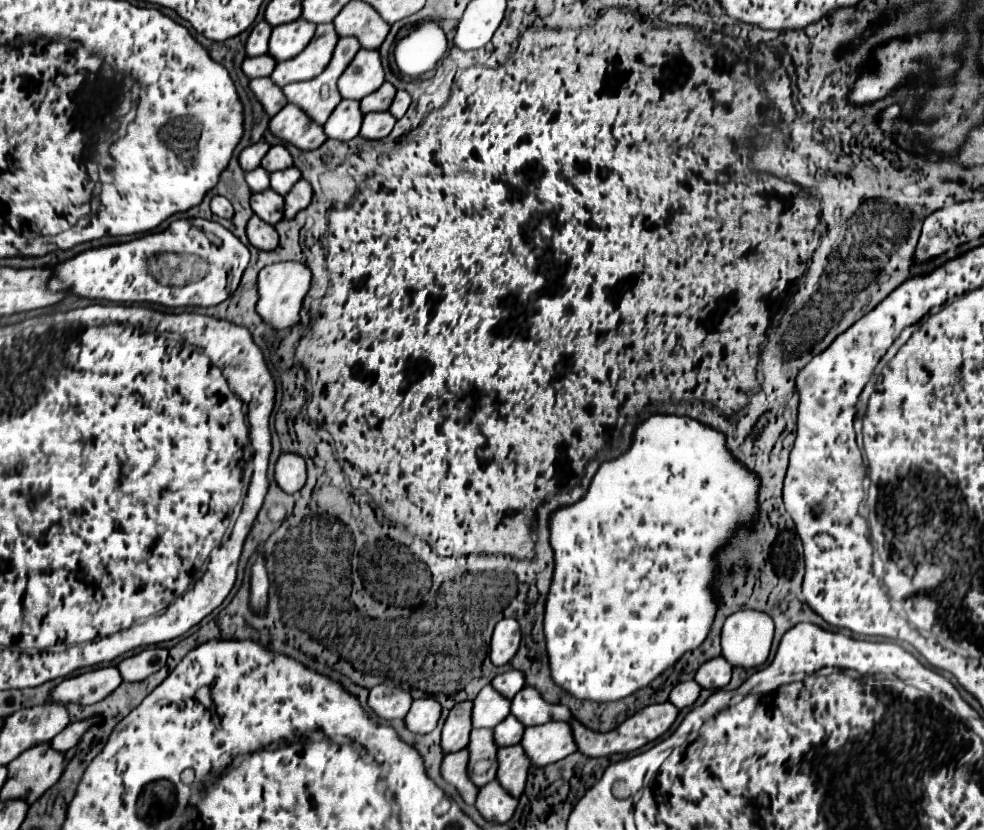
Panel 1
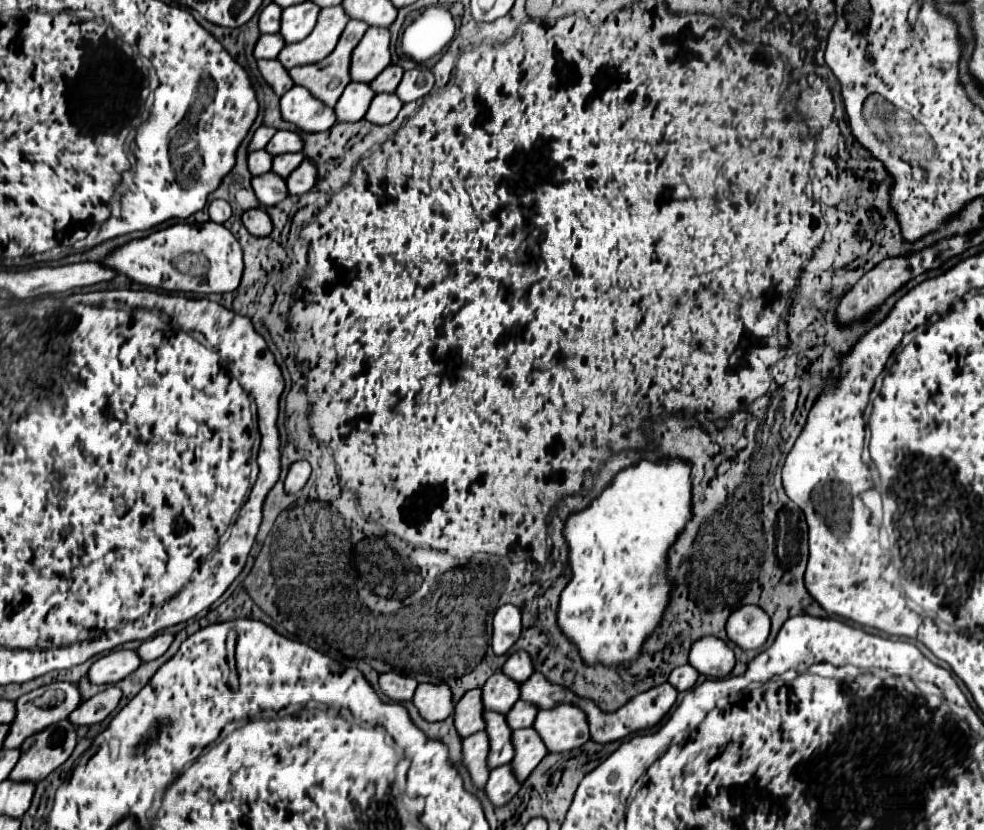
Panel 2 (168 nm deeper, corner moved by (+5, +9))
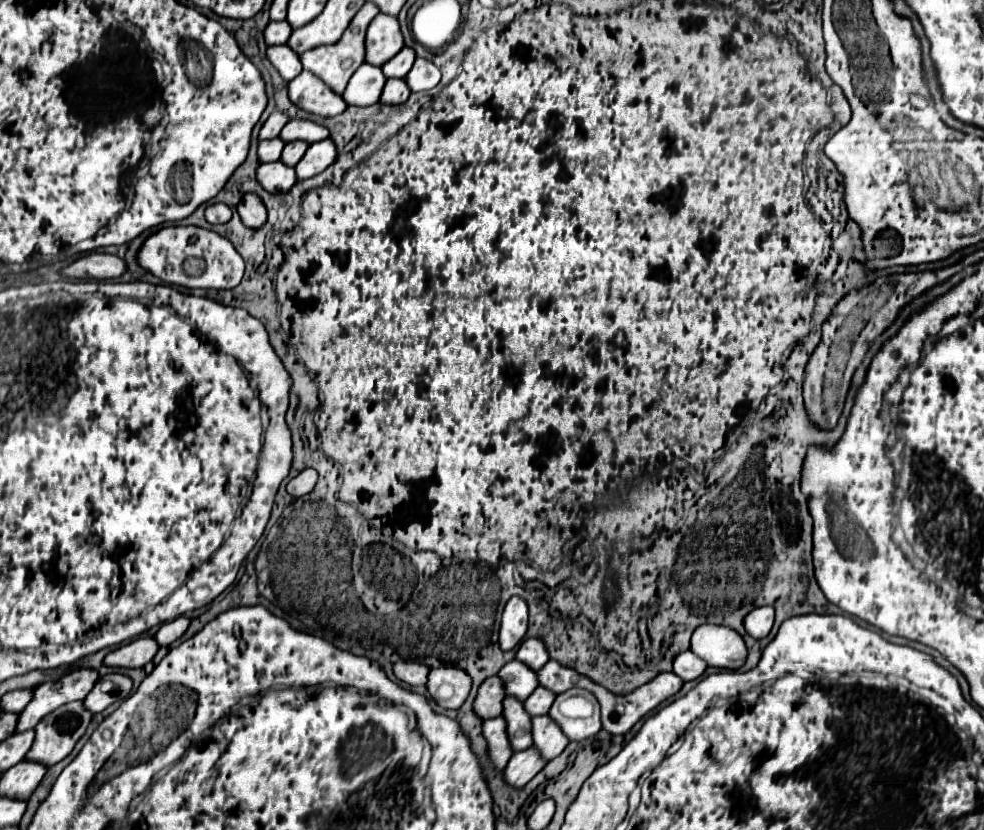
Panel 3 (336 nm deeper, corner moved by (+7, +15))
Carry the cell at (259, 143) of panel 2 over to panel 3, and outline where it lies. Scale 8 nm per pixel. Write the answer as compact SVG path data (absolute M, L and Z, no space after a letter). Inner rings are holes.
M273 111L271 113L271 117L265 121L265 125L263 125L263 129L261 129L261 133L259 133L259 139L263 141L263 139L275 139L279 133L281 133L281 129L287 125L287 121L289 121L289 117L285 115L285 113L281 113L281 111Z

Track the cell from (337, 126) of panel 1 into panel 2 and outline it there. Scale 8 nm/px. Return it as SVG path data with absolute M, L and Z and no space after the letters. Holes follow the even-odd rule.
M349 83L335 105L335 115L339 123L355 123L365 117L365 111L375 93L367 83Z

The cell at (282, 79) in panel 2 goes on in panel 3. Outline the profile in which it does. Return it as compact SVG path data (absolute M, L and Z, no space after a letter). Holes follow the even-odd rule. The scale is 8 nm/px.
M273 45L273 47L269 47L267 57L273 63L273 67L281 73L281 77L285 81L291 81L293 77L297 77L303 71L299 55L289 45Z

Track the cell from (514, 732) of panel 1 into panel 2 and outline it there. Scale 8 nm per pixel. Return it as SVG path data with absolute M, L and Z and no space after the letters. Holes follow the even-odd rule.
M517 701L511 707L511 711L505 715L505 719L509 729L523 729L523 727L531 727L535 715L537 715L537 707L531 707L531 703Z

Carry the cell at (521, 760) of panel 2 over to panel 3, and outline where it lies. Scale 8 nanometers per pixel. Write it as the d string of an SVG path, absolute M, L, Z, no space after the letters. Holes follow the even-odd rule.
M533 717L533 741L541 753L541 757L547 757L547 761L559 757L565 747L569 745L567 735L561 731L561 727L549 717Z

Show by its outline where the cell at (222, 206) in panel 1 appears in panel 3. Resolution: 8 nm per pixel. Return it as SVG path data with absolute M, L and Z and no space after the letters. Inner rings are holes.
M213 203L205 209L205 219L215 225L215 223L227 223L231 219L231 209L225 203Z

